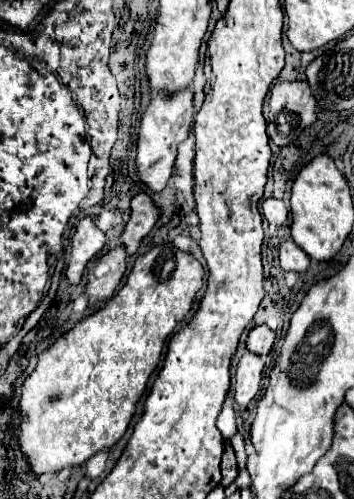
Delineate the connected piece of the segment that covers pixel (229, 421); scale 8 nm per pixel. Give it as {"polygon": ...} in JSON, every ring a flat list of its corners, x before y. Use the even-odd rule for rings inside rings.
{"polygon":[[227,400,219,418,217,418,217,428,223,434,225,442,231,442,231,438,237,434,237,426,235,426,235,410,233,404]]}

